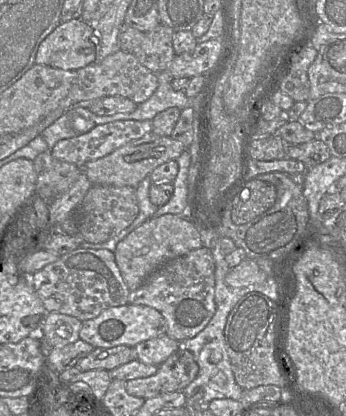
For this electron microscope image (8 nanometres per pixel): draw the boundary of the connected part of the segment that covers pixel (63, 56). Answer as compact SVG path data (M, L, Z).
M73 19L61 23L41 42L35 64L77 71L93 63L96 54L94 24Z

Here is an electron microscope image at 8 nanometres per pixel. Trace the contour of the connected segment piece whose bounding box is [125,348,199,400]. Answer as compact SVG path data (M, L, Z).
M179 348L158 366L154 375L128 380L125 389L129 395L146 400L164 393L182 391L196 378L198 371L193 354Z

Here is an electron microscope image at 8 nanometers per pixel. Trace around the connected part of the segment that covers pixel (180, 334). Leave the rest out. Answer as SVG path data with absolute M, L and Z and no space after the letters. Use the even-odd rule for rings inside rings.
M201 247L165 263L138 289L130 291L128 303L158 310L166 321L166 335L170 338L180 342L195 337L216 311L215 261L210 250Z

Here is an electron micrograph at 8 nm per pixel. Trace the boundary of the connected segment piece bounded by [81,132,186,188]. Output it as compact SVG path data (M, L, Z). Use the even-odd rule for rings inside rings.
M151 132L102 158L87 162L81 169L92 185L136 188L155 168L167 161L176 160L185 150L186 147L182 142L170 136L159 136Z

